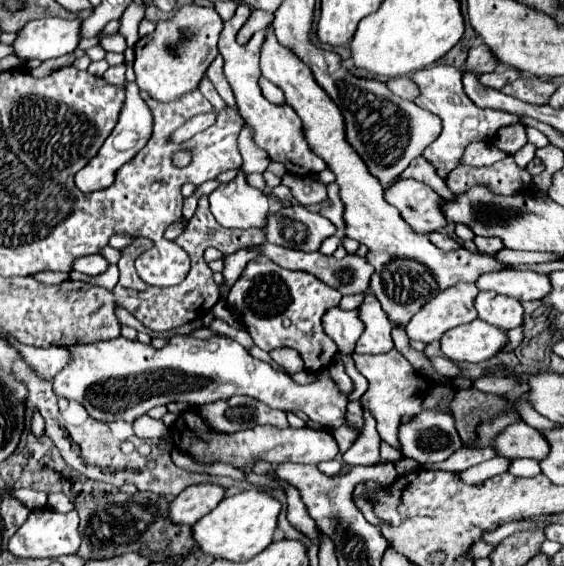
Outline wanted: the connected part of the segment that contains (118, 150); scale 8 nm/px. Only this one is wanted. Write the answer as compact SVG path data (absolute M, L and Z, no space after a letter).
M129 82L125 85L125 105L121 109L119 121L115 125L115 129L111 131L111 135L107 137L107 141L103 143L101 151L75 175L75 185L83 191L83 193L91 193L91 191L99 191L105 189L113 183L115 179L115 171L125 165L129 159L133 159L151 139L151 131L153 131L153 117L151 111L147 107L147 103L139 97L139 87L136 82Z

